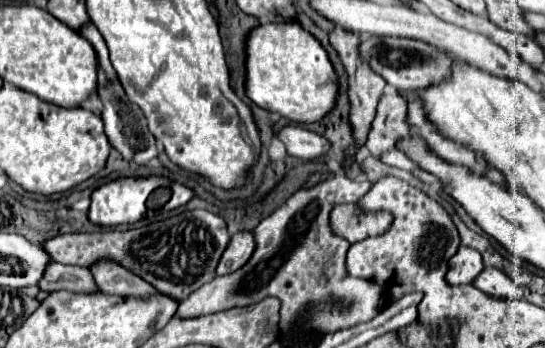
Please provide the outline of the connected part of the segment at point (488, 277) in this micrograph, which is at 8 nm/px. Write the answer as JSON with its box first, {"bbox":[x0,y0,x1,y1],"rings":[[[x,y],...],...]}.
{"bbox":[474,267,520,299],"rings":[[[484,267],[484,271],[474,279],[474,285],[482,293],[488,293],[490,297],[496,297],[496,299],[508,299],[510,295],[520,295],[520,289],[510,279],[510,275],[506,275],[496,267]]]}

